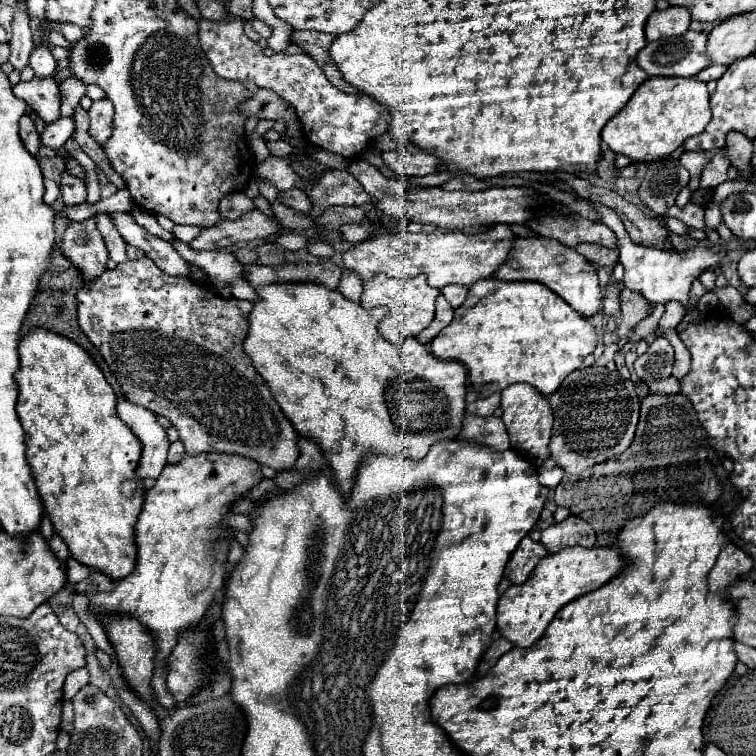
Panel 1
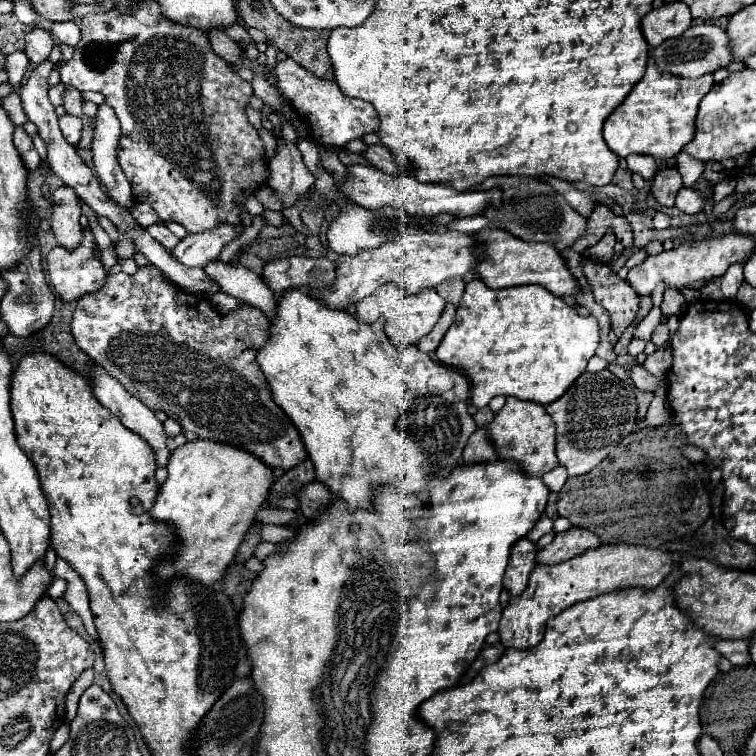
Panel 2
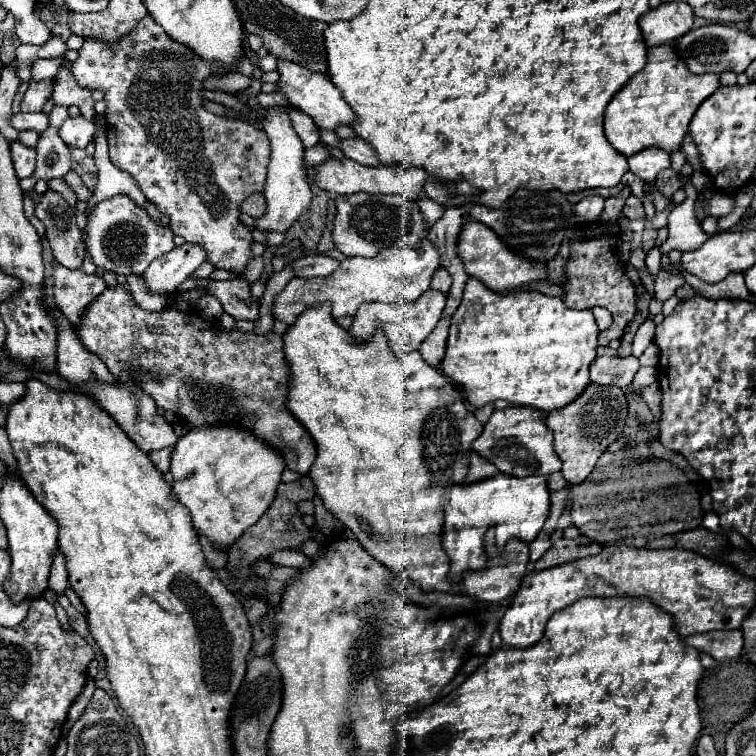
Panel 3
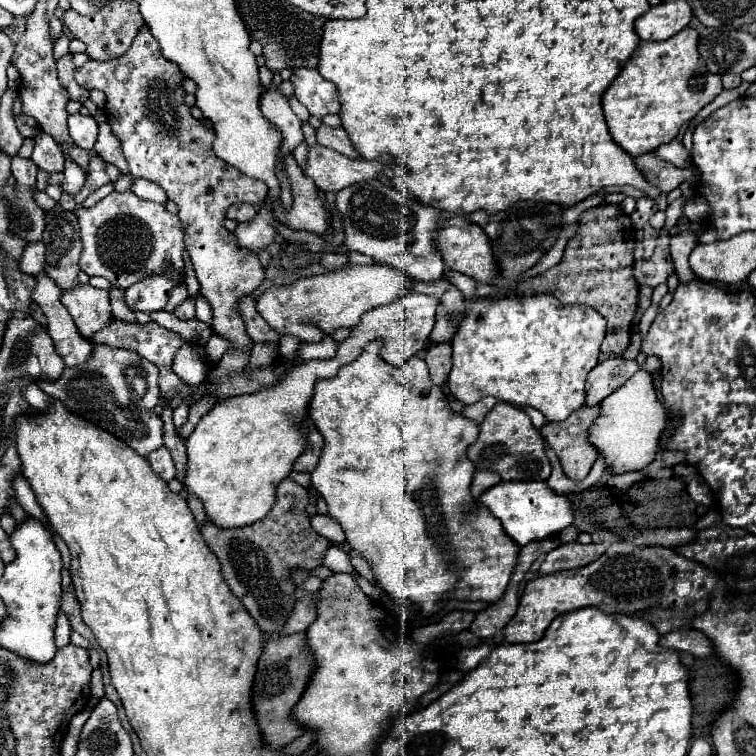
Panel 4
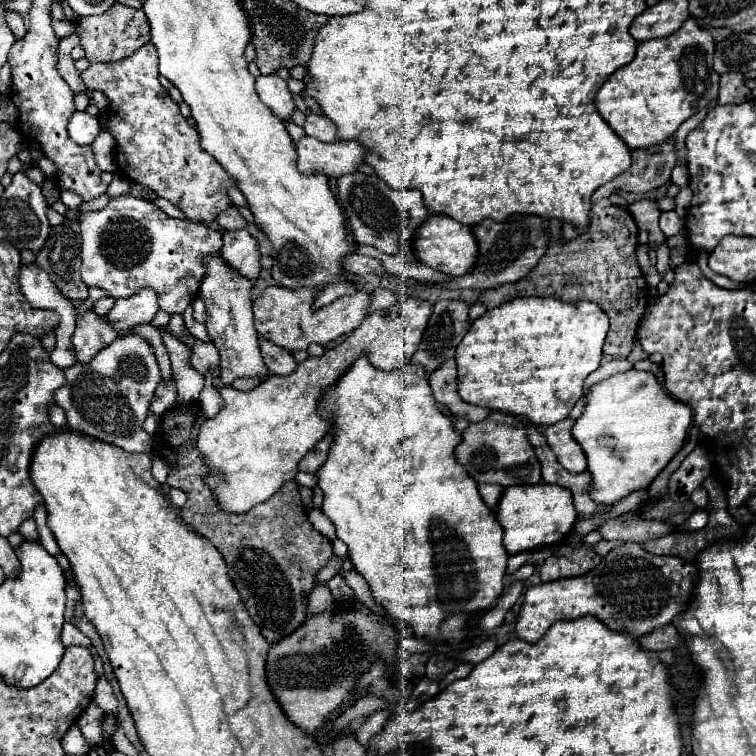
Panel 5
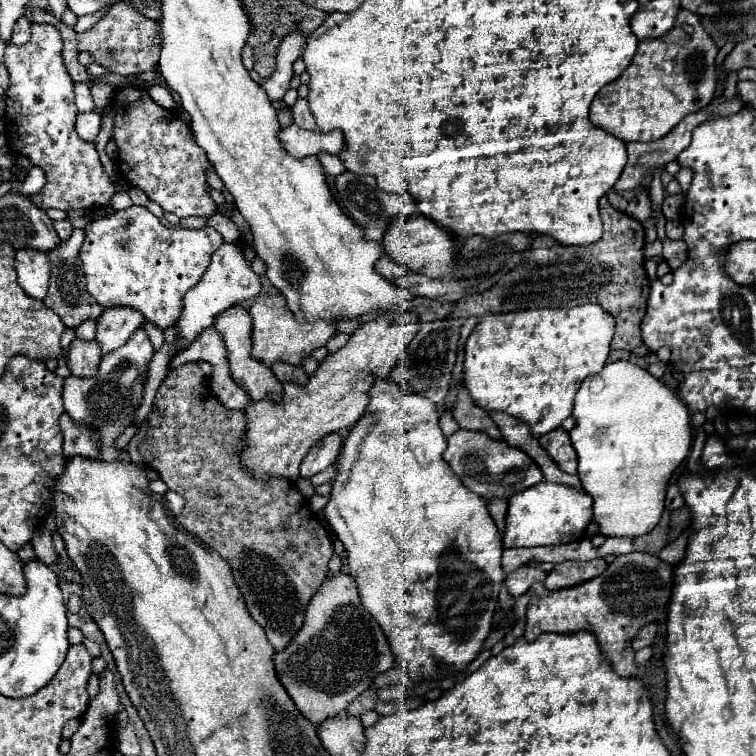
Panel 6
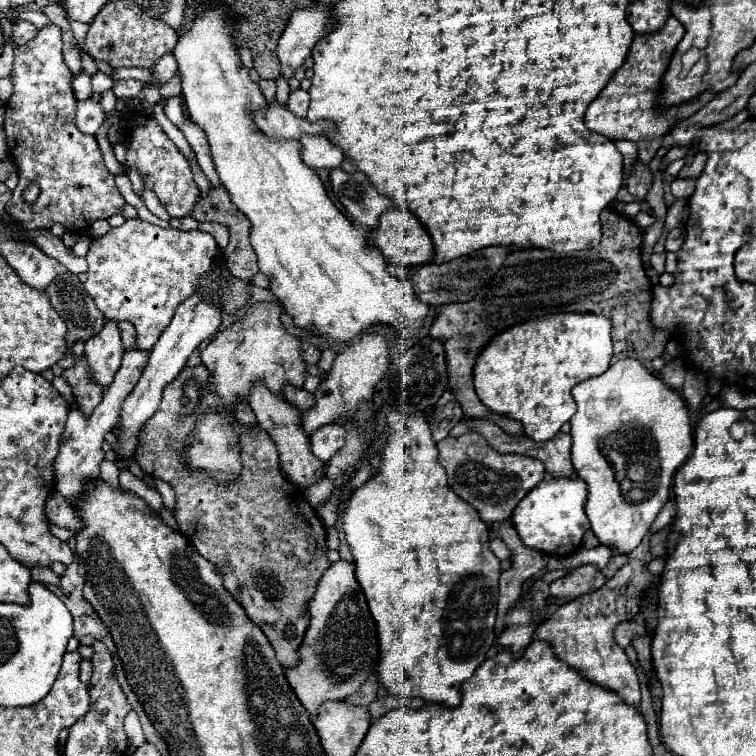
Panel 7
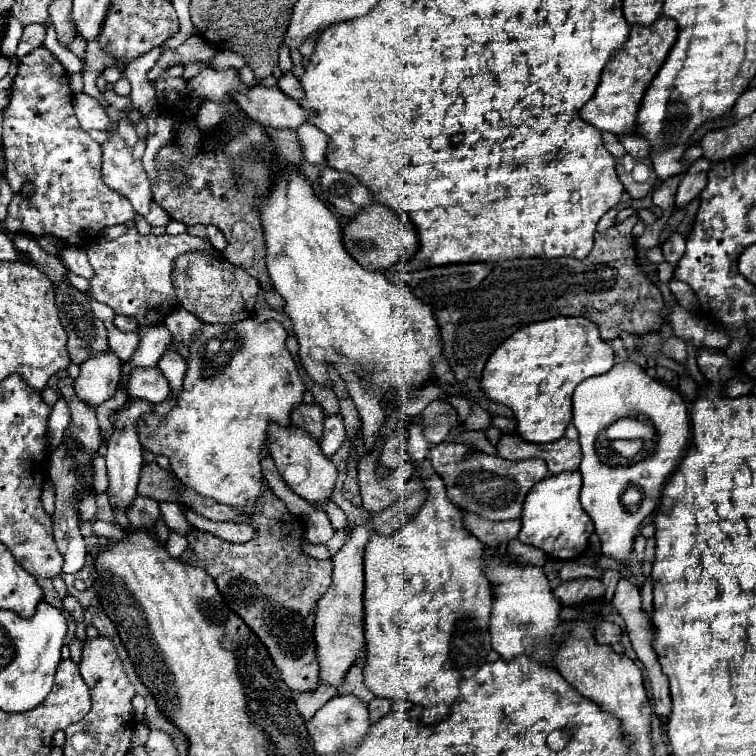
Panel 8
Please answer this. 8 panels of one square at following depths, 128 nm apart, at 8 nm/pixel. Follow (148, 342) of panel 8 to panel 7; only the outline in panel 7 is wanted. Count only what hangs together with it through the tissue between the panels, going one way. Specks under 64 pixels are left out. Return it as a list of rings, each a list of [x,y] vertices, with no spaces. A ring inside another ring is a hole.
[[[132,352],[126,354],[122,358],[122,366],[114,376],[114,382],[104,390],[104,398],[100,402],[100,406],[90,414],[90,416],[80,416],[78,408],[70,408],[68,412],[68,420],[66,420],[66,430],[62,434],[62,444],[60,444],[60,452],[54,460],[54,476],[56,476],[56,490],[66,496],[66,500],[70,504],[74,504],[74,500],[80,496],[80,492],[84,490],[86,482],[96,480],[100,476],[100,462],[104,460],[104,436],[106,432],[110,432],[114,428],[114,424],[118,422],[118,408],[122,408],[122,400],[126,400],[126,396],[132,392],[134,384],[138,382],[138,378],[142,376],[144,366],[148,364],[148,352]]]

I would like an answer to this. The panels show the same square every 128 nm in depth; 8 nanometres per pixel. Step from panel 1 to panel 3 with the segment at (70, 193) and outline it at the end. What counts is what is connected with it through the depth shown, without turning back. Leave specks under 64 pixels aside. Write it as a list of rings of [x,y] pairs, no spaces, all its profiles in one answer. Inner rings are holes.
[[[48,190],[36,204],[36,216],[46,226],[46,238],[52,246],[54,260],[66,268],[80,268],[84,260],[82,236],[76,226],[74,210],[62,194]]]

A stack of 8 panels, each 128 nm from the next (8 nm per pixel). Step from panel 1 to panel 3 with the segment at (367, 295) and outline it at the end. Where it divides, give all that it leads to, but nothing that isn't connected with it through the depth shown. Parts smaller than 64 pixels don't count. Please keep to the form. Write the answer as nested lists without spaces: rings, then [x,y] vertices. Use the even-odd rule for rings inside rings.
[[[428,288],[426,292],[422,292],[422,296],[414,302],[396,302],[396,304],[386,304],[386,302],[366,302],[358,308],[356,316],[354,316],[354,322],[350,326],[350,334],[356,338],[356,340],[366,340],[368,336],[374,334],[376,326],[380,324],[380,328],[384,330],[388,342],[390,342],[390,348],[394,350],[396,356],[404,356],[412,350],[418,350],[420,344],[426,340],[426,336],[434,330],[436,322],[440,320],[442,316],[442,302],[446,304],[446,296],[442,296],[442,292],[436,292],[434,288]]]

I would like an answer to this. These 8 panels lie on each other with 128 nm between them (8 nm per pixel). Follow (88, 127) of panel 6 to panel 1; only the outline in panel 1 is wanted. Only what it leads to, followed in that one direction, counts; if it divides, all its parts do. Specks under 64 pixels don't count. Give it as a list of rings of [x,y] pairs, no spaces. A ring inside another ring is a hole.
[[[60,118],[58,122],[46,124],[44,132],[40,134],[40,144],[48,146],[52,150],[58,150],[64,146],[64,142],[74,134],[74,120],[72,118]]]

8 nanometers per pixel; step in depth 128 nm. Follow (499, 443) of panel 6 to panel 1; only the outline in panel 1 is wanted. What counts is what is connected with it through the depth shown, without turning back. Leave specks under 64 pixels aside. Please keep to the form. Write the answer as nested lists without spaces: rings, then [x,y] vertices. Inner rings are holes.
[[[512,384],[506,390],[502,390],[502,412],[504,412],[502,420],[506,424],[512,450],[520,452],[534,464],[540,464],[544,458],[550,456],[548,442],[550,442],[554,418],[546,396],[542,396],[536,388],[530,388],[530,384]]]

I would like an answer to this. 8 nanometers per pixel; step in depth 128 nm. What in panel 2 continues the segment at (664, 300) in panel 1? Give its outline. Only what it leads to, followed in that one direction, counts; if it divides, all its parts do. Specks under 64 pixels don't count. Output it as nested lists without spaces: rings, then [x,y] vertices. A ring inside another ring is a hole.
[[[726,234],[720,238],[706,238],[706,240],[692,240],[684,242],[678,248],[664,250],[658,256],[646,256],[642,264],[628,270],[628,282],[640,296],[650,296],[658,284],[668,288],[686,288],[698,280],[710,280],[714,276],[722,276],[726,268],[734,262],[744,262],[754,248],[754,238],[742,234]]]

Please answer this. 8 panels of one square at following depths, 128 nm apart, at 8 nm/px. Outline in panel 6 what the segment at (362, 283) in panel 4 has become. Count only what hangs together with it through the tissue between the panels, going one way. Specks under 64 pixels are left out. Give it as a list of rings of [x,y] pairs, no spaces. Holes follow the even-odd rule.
[[[262,294],[258,296],[258,300],[250,306],[250,316],[252,316],[252,324],[254,324],[254,336],[252,336],[252,352],[254,358],[258,358],[260,362],[264,362],[266,366],[270,366],[276,360],[284,360],[290,362],[294,366],[300,366],[304,356],[310,356],[312,350],[326,346],[326,342],[338,332],[336,330],[336,322],[338,320],[318,320],[314,324],[302,324],[298,322],[292,312],[286,308],[286,298],[282,298],[282,294]]]

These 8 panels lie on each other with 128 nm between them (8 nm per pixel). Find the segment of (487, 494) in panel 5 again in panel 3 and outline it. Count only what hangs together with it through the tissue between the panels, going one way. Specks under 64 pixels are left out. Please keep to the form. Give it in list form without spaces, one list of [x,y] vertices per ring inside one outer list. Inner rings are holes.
[[[470,452],[470,468],[466,474],[466,482],[476,482],[476,480],[484,480],[490,476],[496,476],[498,468],[494,468],[494,464],[490,464],[488,460],[484,460],[478,452]]]

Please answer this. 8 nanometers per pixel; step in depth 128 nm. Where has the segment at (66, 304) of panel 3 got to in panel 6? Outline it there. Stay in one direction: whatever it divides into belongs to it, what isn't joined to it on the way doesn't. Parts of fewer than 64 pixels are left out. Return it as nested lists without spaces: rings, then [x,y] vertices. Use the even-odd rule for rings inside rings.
[[[76,338],[68,350],[68,368],[74,376],[96,376],[100,356],[102,352],[98,352],[98,344],[94,344],[94,340],[88,342]]]

